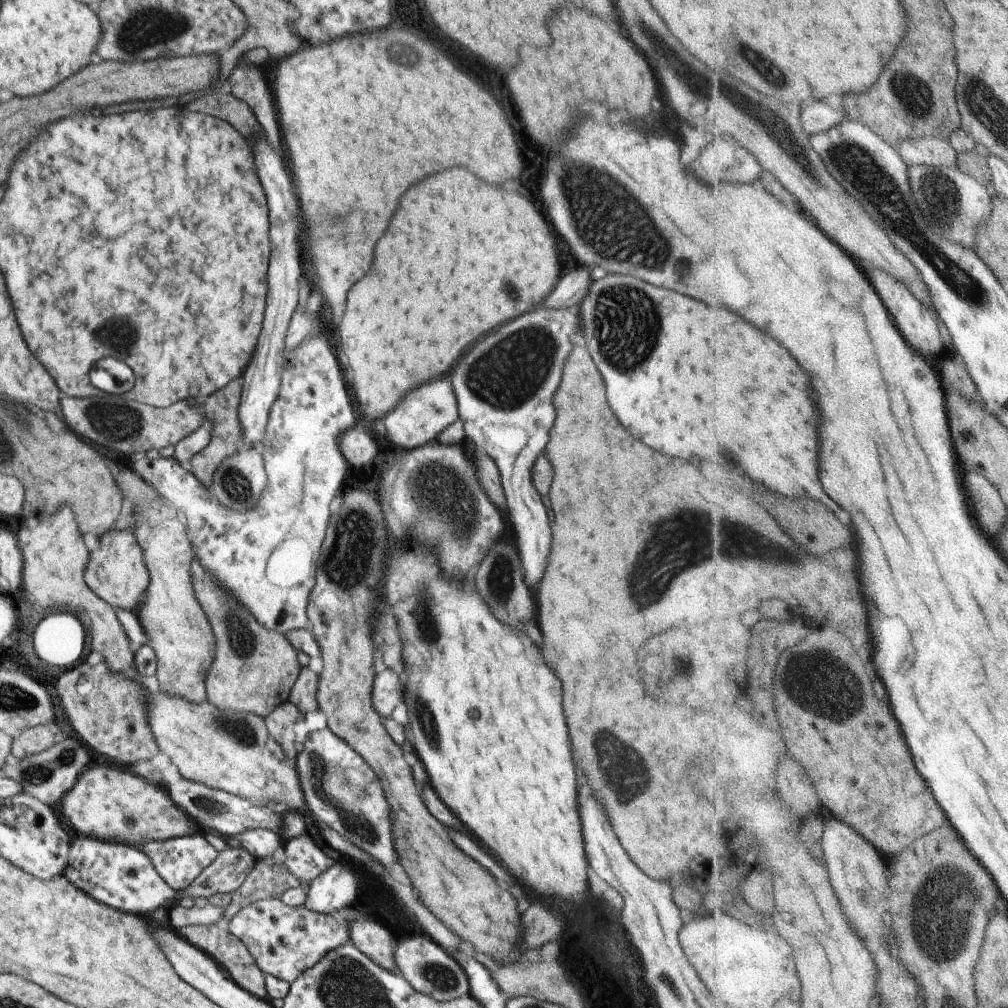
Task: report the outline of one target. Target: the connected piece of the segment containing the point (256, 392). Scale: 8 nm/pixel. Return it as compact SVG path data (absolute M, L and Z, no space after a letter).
M256 130L256 132L254 132L254 134L250 136L250 140L247 140L247 142L248 144L250 144L250 148L252 148L252 152L254 152L254 168L256 168L256 174L258 174L258 178L260 178L260 184L262 184L262 188L264 188L264 194L266 194L266 200L268 200L268 212L270 212L270 244L272 244L272 246L270 246L270 248L272 248L272 252L270 252L270 268L268 268L268 296L266 296L266 312L264 312L266 316L264 316L264 326L262 326L262 334L260 334L260 340L258 340L258 348L256 348L256 354L254 354L254 358L252 358L250 364L246 367L246 372L244 372L244 378L242 378L243 389L242 389L242 396L240 399L240 408L238 408L238 422L240 422L240 428L242 428L242 442L240 446L250 446L250 447L257 448L252 444L254 444L254 442L260 442L262 441L262 438L264 438L264 434L266 434L266 424L268 424L268 414L270 414L270 408L272 408L272 404L276 402L276 398L278 398L278 390L280 390L280 382L281 382L282 374L284 372L284 360L285 360L284 338L286 337L286 330L288 330L288 323L290 322L290 318L292 318L292 314L294 314L297 308L300 305L302 305L304 295L308 296L308 290L304 292L304 290L302 290L302 286L298 283L300 282L300 276L301 276L300 270L302 270L302 266L300 266L300 262L302 262L302 258L300 258L300 254L302 254L302 252L300 252L300 246L298 246L298 222L300 222L300 212L298 212L298 200L296 200L296 194L294 194L294 190L292 190L292 184L290 184L290 176L286 174L286 170L284 170L284 164L282 164L282 158L278 156L278 152L274 150L274 146L270 144L270 140L266 138L266 134L264 134L263 130Z

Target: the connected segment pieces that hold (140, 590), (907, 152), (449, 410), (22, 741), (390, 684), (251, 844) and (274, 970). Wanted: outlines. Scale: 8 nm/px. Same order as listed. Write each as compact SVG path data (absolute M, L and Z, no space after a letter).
M108 530L98 538L98 547L90 552L84 578L90 590L113 608L135 612L143 600L144 592L150 582L150 574L142 556L142 549L130 530Z
M906 138L899 146L903 157L907 159L908 166L958 166L958 152L952 144L944 138Z
M438 378L407 394L398 406L384 416L384 426L389 440L400 448L413 449L432 442L445 428L458 420L458 400L448 378Z
M49 726L28 728L12 739L12 758L22 760L34 754L40 754L54 746L54 734Z
M380 652L376 654L378 660L374 664L378 666L378 672L372 686L372 706L380 716L390 717L400 702L400 680L390 670L380 670Z
M246 830L237 834L238 840L242 848L257 861L267 860L271 858L278 848L285 846L282 836L272 832L271 830Z
M281 899L257 900L241 908L225 925L248 948L258 968L286 982L294 982L302 972L318 964L318 960L350 941L350 928L339 917L314 912L305 905L290 907Z

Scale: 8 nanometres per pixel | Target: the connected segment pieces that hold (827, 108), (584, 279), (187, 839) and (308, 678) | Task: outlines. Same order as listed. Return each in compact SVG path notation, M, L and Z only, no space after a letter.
M816 102L816 104L810 104L803 111L801 121L804 132L812 136L832 130L834 126L845 122L847 117L842 108L832 106L828 102Z
M586 268L572 270L570 274L562 276L558 286L544 298L542 306L570 310L582 302L582 296L588 292L588 284L590 284L590 276L588 276Z
M202 832L164 842L147 842L137 849L146 854L146 858L152 862L152 868L156 868L156 874L175 891L188 886L194 878L198 878L204 868L210 866L219 855L204 838Z
M302 667L294 686L292 686L289 701L298 706L298 710L302 715L316 712L319 708L317 701L318 680L319 675L313 670L309 667Z

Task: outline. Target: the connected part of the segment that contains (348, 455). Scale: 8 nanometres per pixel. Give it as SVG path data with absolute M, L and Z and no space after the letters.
M356 427L344 432L339 447L346 460L358 468L371 465L379 452L375 440Z

